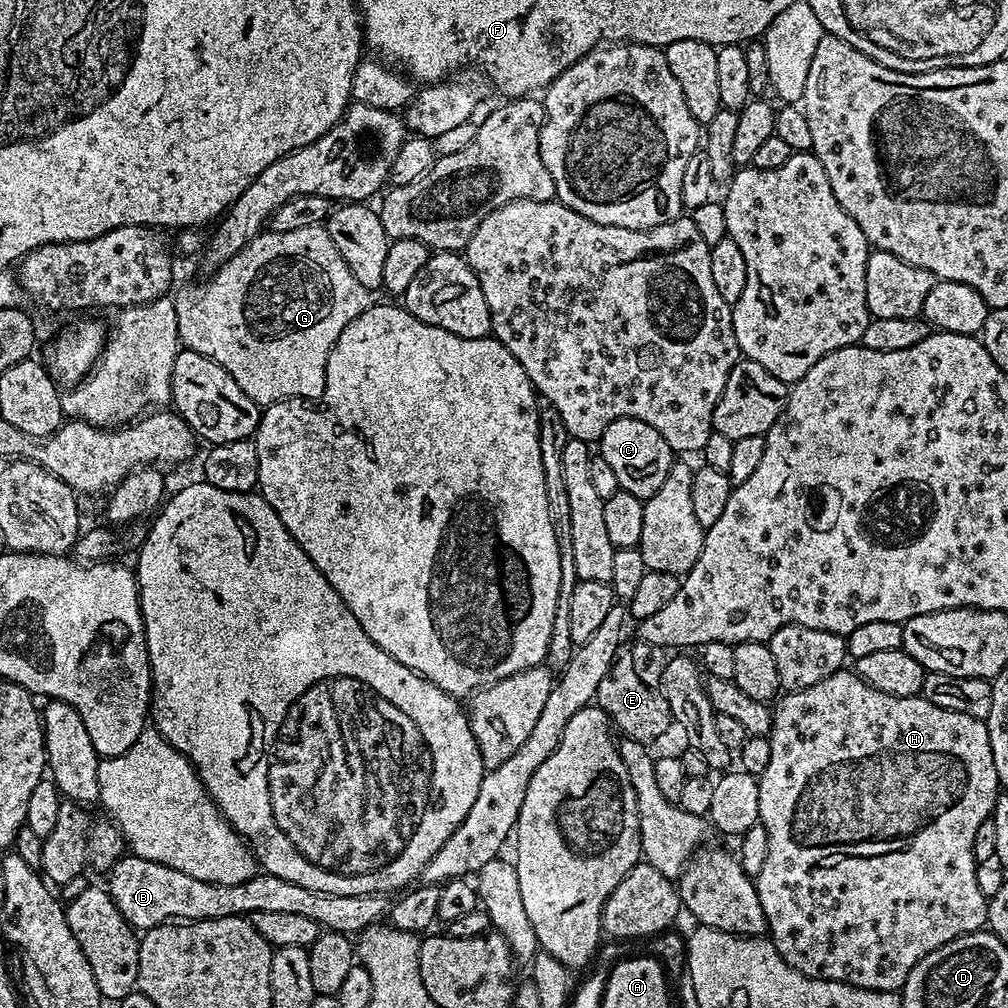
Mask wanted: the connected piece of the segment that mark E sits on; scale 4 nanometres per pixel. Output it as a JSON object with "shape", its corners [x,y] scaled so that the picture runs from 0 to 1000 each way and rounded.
{"shape":[[[632,634],[630,638],[616,642],[607,663],[594,678],[589,694],[603,708],[604,715],[616,722],[620,731],[647,740],[669,718],[667,705],[659,691],[659,666],[664,652],[660,644],[642,639],[640,635]]]}

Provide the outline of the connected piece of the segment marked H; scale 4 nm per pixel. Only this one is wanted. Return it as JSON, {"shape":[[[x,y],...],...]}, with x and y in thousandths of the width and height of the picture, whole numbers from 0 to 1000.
{"shape":[[[834,665],[800,685],[775,689],[766,708],[762,735],[764,757],[752,771],[752,816],[764,831],[764,847],[760,847],[760,855],[748,874],[752,893],[759,905],[761,928],[785,960],[813,972],[830,972],[848,980],[893,984],[903,962],[907,962],[909,955],[919,946],[952,929],[971,925],[979,918],[981,890],[970,883],[968,828],[983,811],[993,780],[977,715],[950,704],[935,704],[935,700],[927,700],[927,696],[920,694],[916,688],[879,688],[860,679],[848,666]]]}

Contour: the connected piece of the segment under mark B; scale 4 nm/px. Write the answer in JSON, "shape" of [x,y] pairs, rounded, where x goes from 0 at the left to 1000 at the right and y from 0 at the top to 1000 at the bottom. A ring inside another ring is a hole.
{"shape":[[[125,847],[108,862],[105,880],[111,894],[128,918],[136,923],[155,921],[170,913],[215,913],[220,910],[248,909],[256,903],[281,904],[303,908],[320,922],[350,928],[353,921],[353,897],[351,888],[329,888],[310,884],[295,876],[285,875],[263,865],[256,865],[242,876],[218,877],[200,875],[172,860],[149,855],[140,849]]]}

